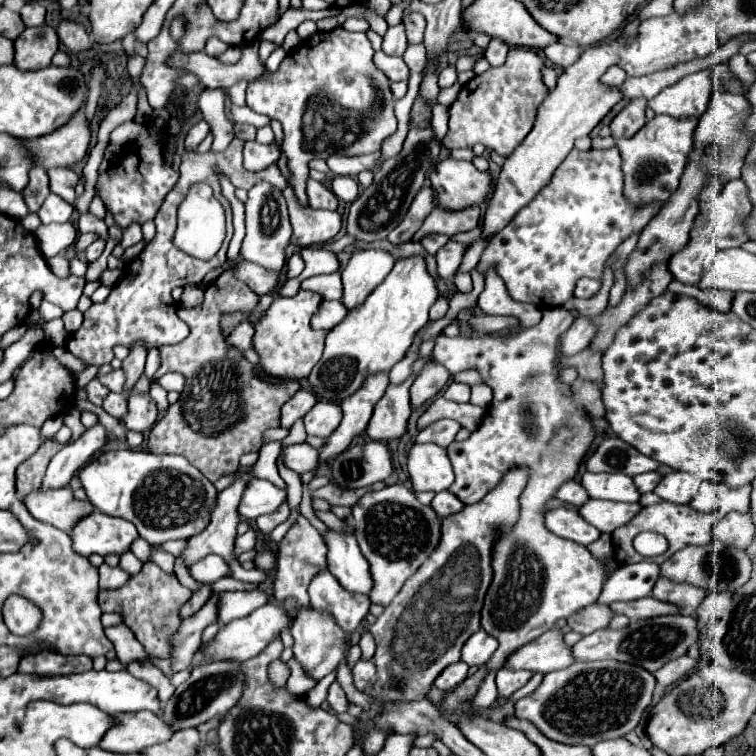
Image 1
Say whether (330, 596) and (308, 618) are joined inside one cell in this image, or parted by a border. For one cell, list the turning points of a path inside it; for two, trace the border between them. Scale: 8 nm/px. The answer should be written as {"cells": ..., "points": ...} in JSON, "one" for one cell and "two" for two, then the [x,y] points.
{"cells":"two","points":[[309,606],[332,613],[338,625],[345,629],[346,633],[350,634]]}

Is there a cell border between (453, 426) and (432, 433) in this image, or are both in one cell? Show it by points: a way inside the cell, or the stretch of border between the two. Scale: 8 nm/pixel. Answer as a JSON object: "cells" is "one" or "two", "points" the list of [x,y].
{"cells":"one","points":[[444,434]]}

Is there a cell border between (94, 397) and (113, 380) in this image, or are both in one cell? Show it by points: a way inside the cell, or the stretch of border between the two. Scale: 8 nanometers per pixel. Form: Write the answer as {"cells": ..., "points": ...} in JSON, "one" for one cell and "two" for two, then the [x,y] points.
{"cells":"two","points":[[97,378],[98,381],[100,381],[100,383],[104,385],[104,387],[107,387],[109,389],[109,392]]}

